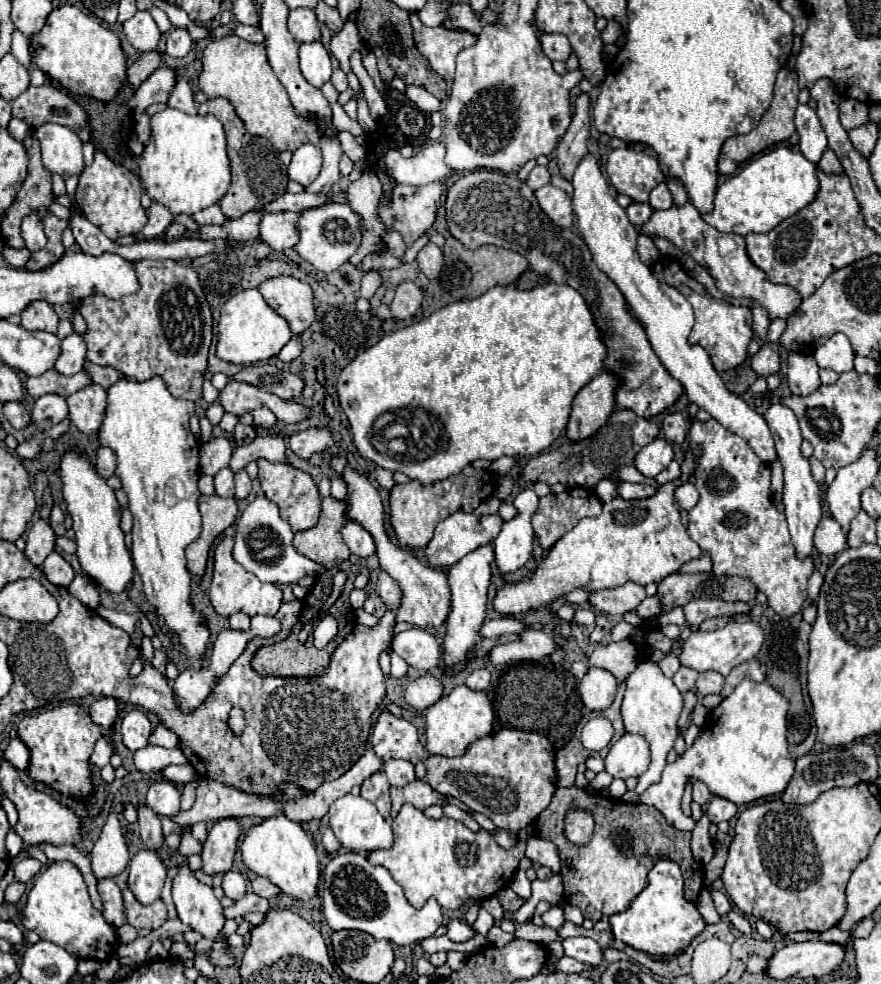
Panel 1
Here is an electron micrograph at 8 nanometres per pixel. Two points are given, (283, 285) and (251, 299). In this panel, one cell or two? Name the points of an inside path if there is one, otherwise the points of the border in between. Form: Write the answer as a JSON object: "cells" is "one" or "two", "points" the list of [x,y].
{"cells":"two","points":[[258,288],[264,300],[282,318],[288,321],[293,335]]}

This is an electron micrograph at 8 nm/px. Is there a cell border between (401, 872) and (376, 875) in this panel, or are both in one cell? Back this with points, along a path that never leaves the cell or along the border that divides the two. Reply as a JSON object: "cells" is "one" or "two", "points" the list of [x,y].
{"cells":"two","points":[[367,855],[370,864],[382,865],[390,871],[392,878],[402,887],[406,900],[417,909]]}

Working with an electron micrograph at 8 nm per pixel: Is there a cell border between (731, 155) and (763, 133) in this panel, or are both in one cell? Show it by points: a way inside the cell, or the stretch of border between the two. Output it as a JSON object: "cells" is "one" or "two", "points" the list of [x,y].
{"cells":"one","points":[[747,149]]}

